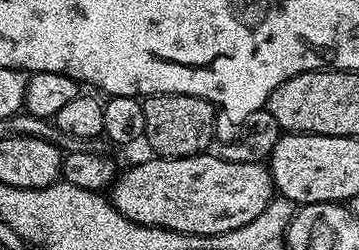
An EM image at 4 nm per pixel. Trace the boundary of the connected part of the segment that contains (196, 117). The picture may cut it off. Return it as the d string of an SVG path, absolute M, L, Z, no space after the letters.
M147 95L142 99L144 105L144 143L151 147L155 156L163 159L179 159L189 155L201 155L206 147L215 142L214 121L216 108L213 103L191 95Z

